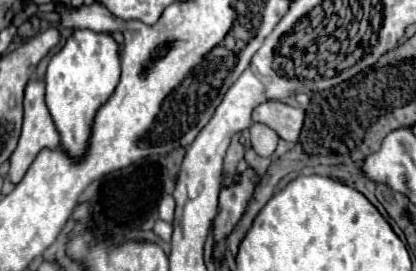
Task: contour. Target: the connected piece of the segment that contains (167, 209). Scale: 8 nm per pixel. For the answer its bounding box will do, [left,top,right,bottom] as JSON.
[159,194,175,222]

